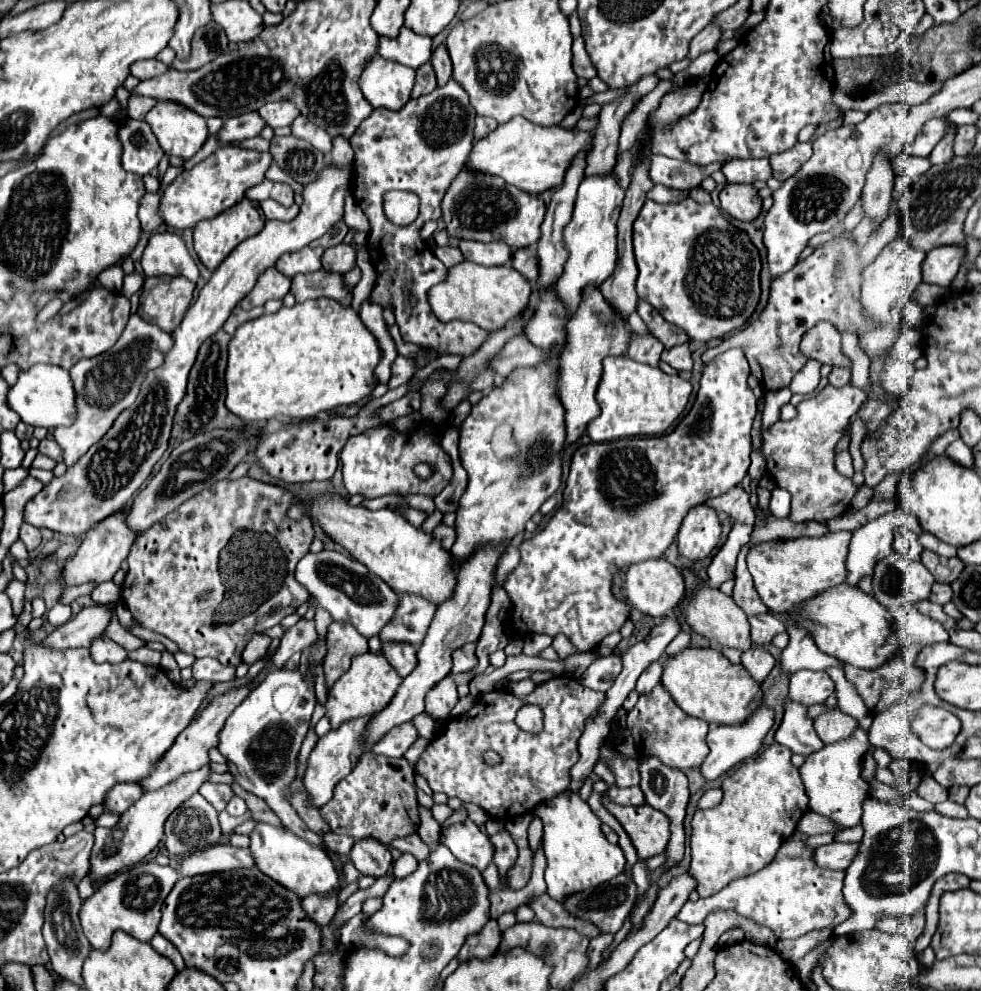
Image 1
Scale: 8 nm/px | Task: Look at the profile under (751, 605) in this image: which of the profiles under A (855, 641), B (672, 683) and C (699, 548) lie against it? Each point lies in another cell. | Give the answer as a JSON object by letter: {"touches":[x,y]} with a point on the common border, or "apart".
{"A":"apart","B":"apart","C":"apart"}

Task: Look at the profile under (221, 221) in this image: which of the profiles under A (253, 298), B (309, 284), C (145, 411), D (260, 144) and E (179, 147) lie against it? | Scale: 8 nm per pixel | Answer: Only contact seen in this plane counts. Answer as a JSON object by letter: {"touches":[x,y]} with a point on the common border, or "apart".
{"A":"apart","B":"apart","C":{"touches":[238,244]},"D":"apart","E":"apart"}

